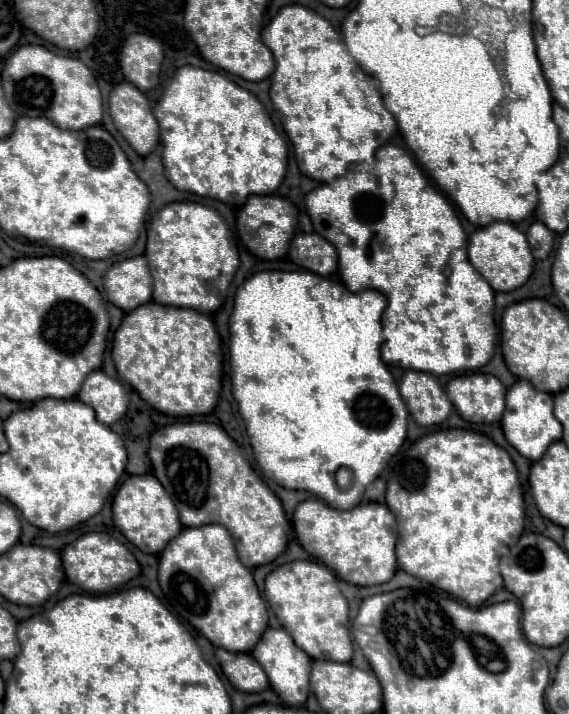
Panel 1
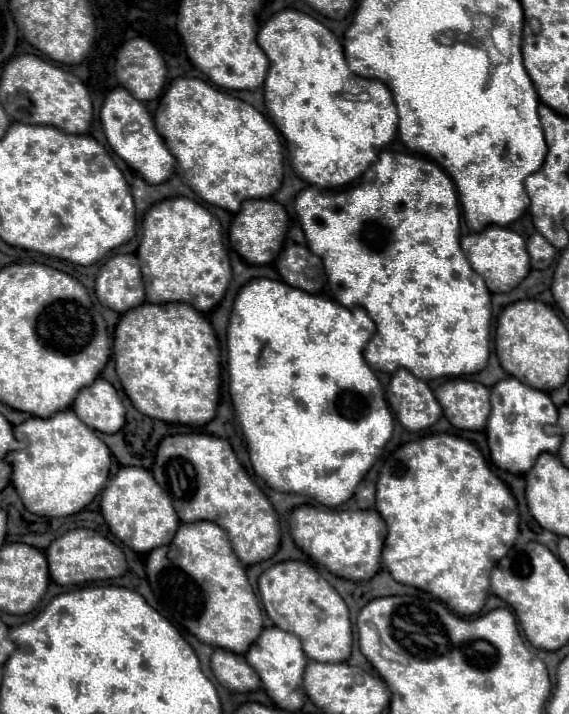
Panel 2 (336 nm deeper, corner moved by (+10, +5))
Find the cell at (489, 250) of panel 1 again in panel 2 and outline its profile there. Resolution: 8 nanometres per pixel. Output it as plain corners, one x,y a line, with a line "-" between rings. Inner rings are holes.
488,226
484,232
468,234
460,242
470,266
484,278
490,292
510,292
514,290
530,272
530,256
526,250
526,242
520,234
500,228
500,226

